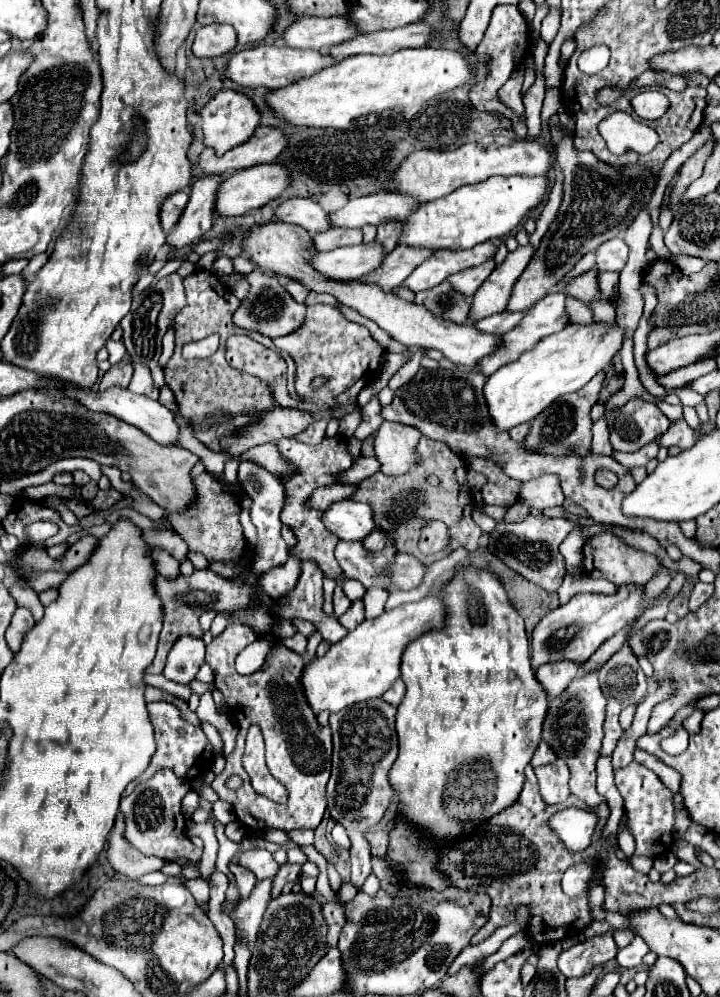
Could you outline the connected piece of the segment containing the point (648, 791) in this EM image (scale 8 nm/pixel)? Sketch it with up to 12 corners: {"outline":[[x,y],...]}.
{"outline":[[649,768],[615,770],[635,855],[673,844],[673,794]]}

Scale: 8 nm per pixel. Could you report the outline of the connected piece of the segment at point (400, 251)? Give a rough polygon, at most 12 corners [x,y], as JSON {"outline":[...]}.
{"outline":[[397,246],[363,282],[391,292],[435,250]]}

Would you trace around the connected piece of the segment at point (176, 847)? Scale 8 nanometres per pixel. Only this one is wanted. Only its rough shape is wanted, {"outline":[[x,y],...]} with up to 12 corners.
{"outline":[[159,770],[121,800],[125,838],[145,856],[199,862],[185,836],[189,782]]}

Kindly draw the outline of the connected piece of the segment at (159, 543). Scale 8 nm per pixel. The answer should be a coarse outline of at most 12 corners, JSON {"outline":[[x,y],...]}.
{"outline":[[143,529],[151,546],[169,552],[179,562],[189,548],[173,530]]}

